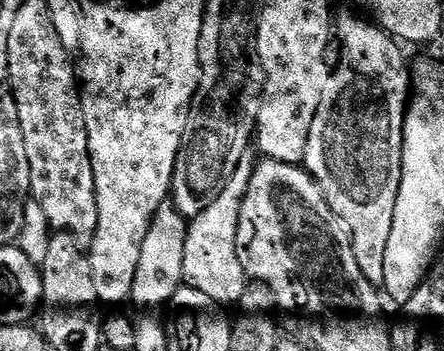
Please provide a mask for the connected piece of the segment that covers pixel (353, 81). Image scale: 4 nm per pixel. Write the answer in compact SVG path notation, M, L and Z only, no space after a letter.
M338 17L337 36L343 39L343 44L317 118L313 118L302 167L311 173L329 206L350 230L361 274L371 284L382 286L385 250L389 250L393 210L401 186L403 127L412 93L411 69L395 37L367 20Z

